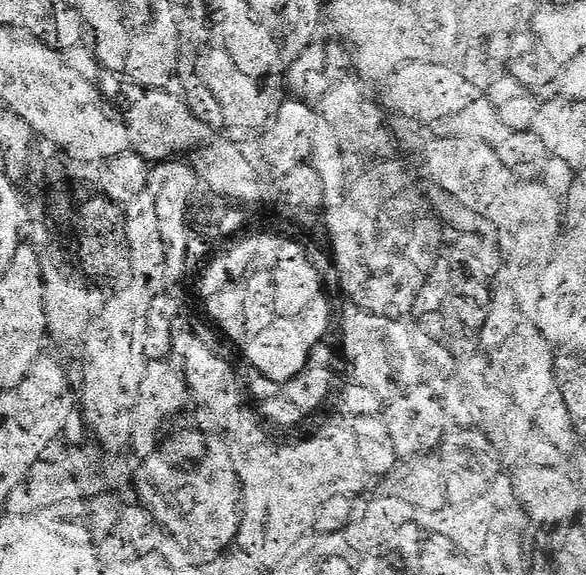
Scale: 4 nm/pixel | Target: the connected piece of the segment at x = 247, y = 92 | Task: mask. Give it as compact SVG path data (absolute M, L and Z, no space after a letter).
M215 47L195 58L197 77L212 92L216 103L220 105L222 130L225 138L234 144L248 145L265 130L269 120L269 108L264 103L264 95L258 87L259 82L241 71L228 55L226 49Z

